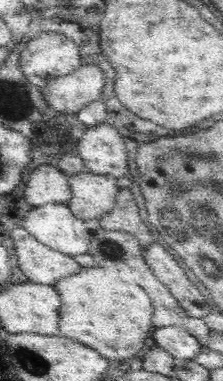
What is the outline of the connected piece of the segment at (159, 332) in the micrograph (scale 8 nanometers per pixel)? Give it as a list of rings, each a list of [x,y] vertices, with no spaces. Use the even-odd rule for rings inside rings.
[[[181,327],[155,329],[156,346],[165,349],[174,358],[194,360],[202,351],[199,341]]]

